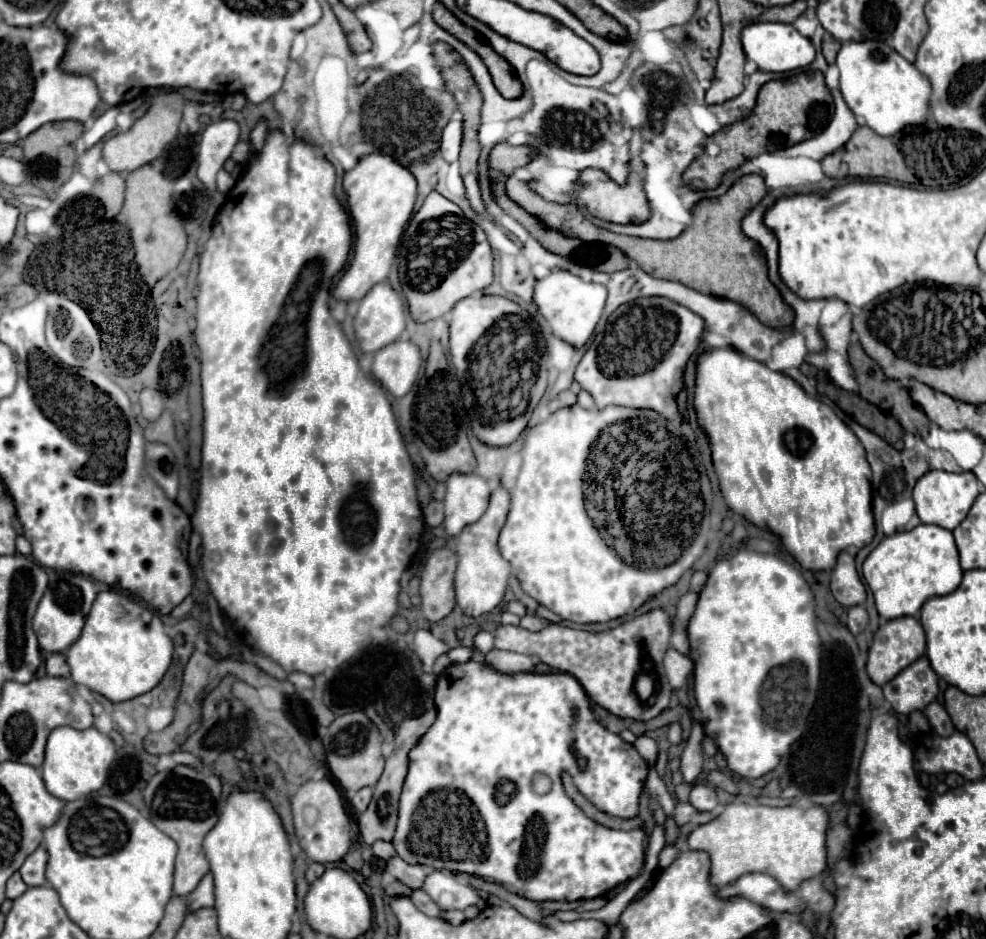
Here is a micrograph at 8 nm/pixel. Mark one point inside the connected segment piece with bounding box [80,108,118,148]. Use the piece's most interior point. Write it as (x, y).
(103, 124)

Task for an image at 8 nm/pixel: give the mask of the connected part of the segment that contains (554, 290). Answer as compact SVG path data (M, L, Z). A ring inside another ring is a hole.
M554 270L550 276L538 280L534 286L534 304L538 306L538 314L548 322L554 336L570 342L576 348L584 346L588 342L588 338L594 334L594 328L596 328L596 324L602 316L602 310L604 310L604 302L606 302L606 288L602 284L584 282L578 276L570 274L568 270Z

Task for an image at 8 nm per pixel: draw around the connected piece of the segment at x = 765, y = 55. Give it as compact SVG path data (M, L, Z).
M758 22L746 26L742 30L742 46L746 58L754 60L762 72L788 72L804 68L812 64L816 56L816 50L806 36L802 36L792 24L780 24L780 22Z

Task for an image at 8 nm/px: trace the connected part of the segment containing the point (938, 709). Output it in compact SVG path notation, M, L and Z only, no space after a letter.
M930 702L926 708L924 708L924 714L926 718L930 720L930 726L934 728L934 732L938 736L950 736L954 732L954 724L950 722L950 716L948 712L944 710L942 704L938 702Z

